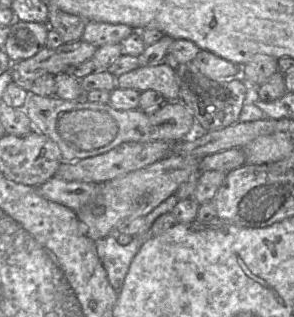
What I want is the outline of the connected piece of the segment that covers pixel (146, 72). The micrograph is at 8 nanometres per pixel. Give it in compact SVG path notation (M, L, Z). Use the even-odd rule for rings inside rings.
M165 61L155 66L138 67L117 77L116 87L139 92L154 90L161 93L166 101L177 101L179 82L175 67L176 65L170 65Z

